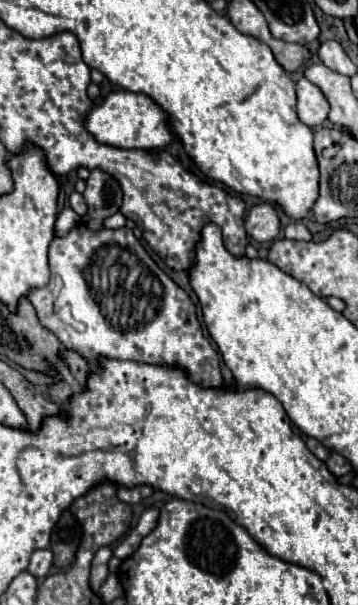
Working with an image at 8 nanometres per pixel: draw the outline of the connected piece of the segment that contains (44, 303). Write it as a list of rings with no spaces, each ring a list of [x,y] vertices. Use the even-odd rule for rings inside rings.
[[[79,223],[67,235],[53,237],[49,245],[49,267],[51,267],[49,283],[45,287],[33,287],[27,299],[35,307],[41,325],[51,329],[67,349],[75,349],[89,361],[97,361],[99,355],[103,355],[123,361],[129,359],[139,363],[183,367],[195,383],[201,383],[205,387],[223,385],[219,371],[219,355],[211,347],[211,343],[203,337],[203,329],[201,323],[197,323],[193,301],[179,285],[175,285],[161,271],[161,267],[149,257],[149,253],[133,235],[131,229],[121,227],[121,229],[89,231],[89,227]],[[93,253],[95,253],[95,287],[93,287]],[[65,305],[71,307],[73,319],[85,325],[83,331],[77,331],[73,325],[67,325],[59,319],[57,313]]]

